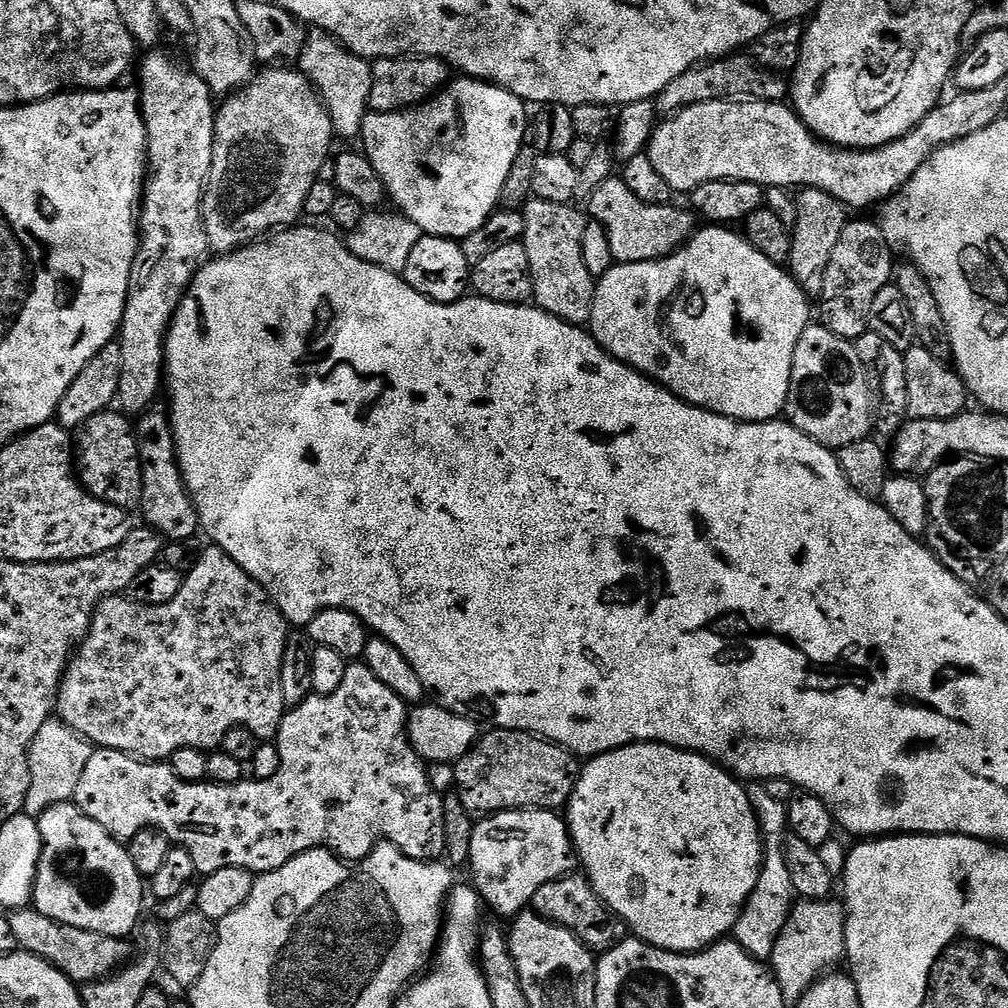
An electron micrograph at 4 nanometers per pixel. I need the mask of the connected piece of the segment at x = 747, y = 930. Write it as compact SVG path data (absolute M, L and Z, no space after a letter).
M749 783L747 790L760 823L760 835L764 838L764 864L760 867L758 886L754 886L750 898L744 904L744 913L738 918L734 929L734 939L754 959L768 962L771 961L774 954L778 934L782 934L782 926L786 926L786 922L790 918L794 903L790 870L786 866L784 857L784 842L789 835L788 805L776 801L771 794L766 794L763 783Z

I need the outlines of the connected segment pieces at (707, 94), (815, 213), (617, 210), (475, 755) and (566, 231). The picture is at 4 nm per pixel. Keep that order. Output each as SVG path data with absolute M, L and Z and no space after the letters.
M733 54L686 70L666 90L655 97L656 107L665 117L675 116L684 108L715 100L774 100L783 101L789 95L790 84L783 75L773 74L759 67L755 59Z
M805 188L795 197L797 221L792 226L792 245L786 268L792 281L809 296L818 298L822 286L826 286L826 266L830 266L830 257L842 238L842 230L850 219L849 209L829 192L817 188Z
M622 178L602 182L598 190L586 201L591 219L601 224L610 242L610 254L616 264L637 264L660 260L676 252L688 243L694 231L691 211L676 208L672 204L647 204L630 191Z
M493 727L485 731L477 740L475 746L469 750L456 765L455 795L459 796L462 806L472 813L473 817L483 818L495 816L497 812L514 812L530 808L545 810L560 810L567 805L580 777L581 761L566 748L559 744L534 736L530 732L515 732L509 728Z
M531 199L522 209L528 224L522 237L530 258L532 295L535 307L562 318L567 324L587 325L592 318L597 281L582 258L582 234L589 221L572 204Z

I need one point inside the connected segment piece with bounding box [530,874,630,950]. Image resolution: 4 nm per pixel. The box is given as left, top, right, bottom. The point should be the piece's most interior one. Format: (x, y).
(572, 903)

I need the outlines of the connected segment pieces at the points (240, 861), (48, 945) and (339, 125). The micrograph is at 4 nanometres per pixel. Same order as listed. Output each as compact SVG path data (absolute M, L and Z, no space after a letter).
M363 662L349 663L346 670L346 678L342 678L342 686L334 690L334 694L329 696L308 696L299 706L285 711L284 721L280 723L280 732L274 738L276 749L280 752L280 769L274 778L269 780L258 780L255 778L245 778L238 784L214 784L211 782L201 782L199 784L187 784L178 774L174 774L171 763L168 762L145 762L128 756L118 750L109 748L96 748L90 754L90 762L86 762L86 770L82 770L82 778L78 778L74 803L86 814L86 818L94 818L102 830L106 830L114 839L127 842L133 840L139 832L147 828L157 828L164 832L166 838L173 846L185 848L194 858L194 866L197 873L209 876L214 874L214 870L226 870L227 868L241 868L253 874L263 874L273 872L286 862L290 862L298 854L308 852L311 848L326 848L329 852L335 852L341 860L345 862L359 862L366 859L375 850L376 845L383 842L393 844L402 854L406 854L411 860L427 860L436 862L445 855L446 852L446 818L444 817L444 797L439 796L430 786L428 777L428 764L414 750L414 746L408 740L408 714L410 708L404 699L386 682L378 682L374 670L370 670Z
M32 906L9 911L7 918L23 951L42 958L47 964L52 964L80 986L113 975L121 966L127 965L133 955L127 939L98 934L90 930L78 930L78 926L54 922L54 918L46 918L46 914L37 912Z
M313 31L304 41L298 61L299 71L307 76L320 100L330 114L333 133L344 140L352 140L364 131L364 120L368 117L372 64L363 56L356 56L344 47L335 36L326 32Z

